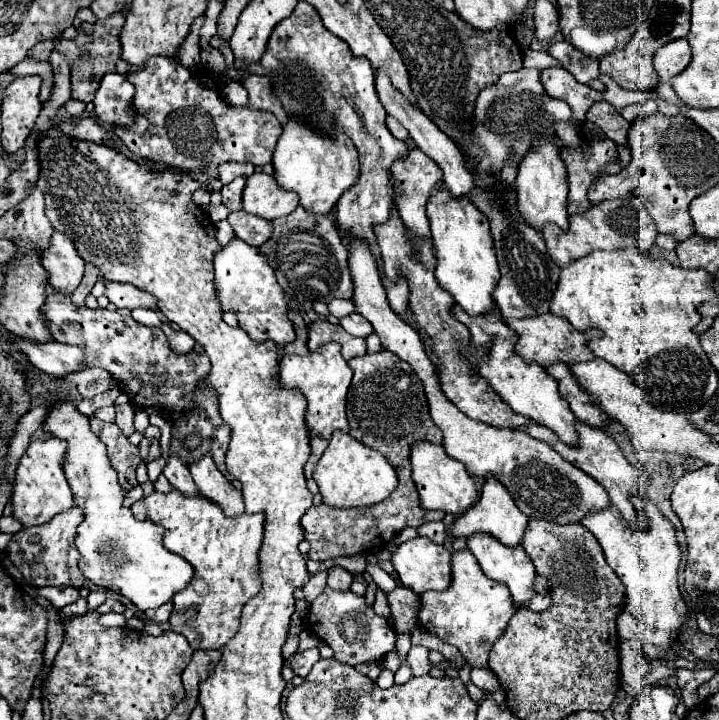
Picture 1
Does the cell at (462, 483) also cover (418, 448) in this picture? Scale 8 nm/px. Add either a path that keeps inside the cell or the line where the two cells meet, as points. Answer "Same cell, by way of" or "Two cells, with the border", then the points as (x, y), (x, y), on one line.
Same cell, by way of (439, 481)

